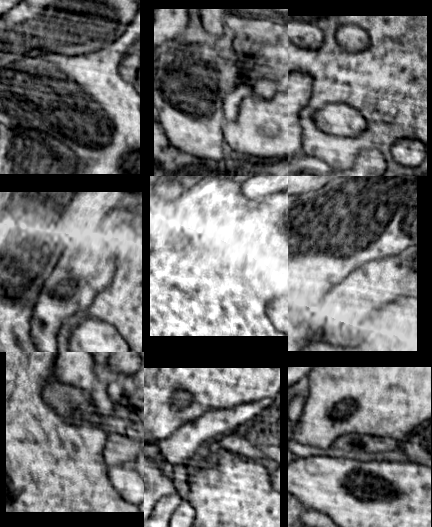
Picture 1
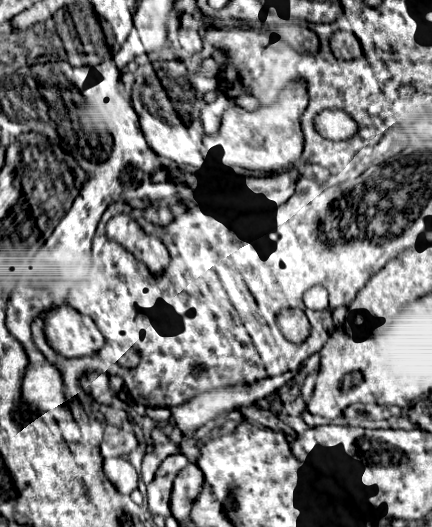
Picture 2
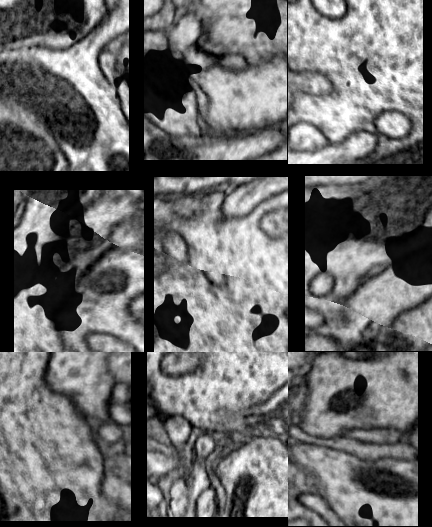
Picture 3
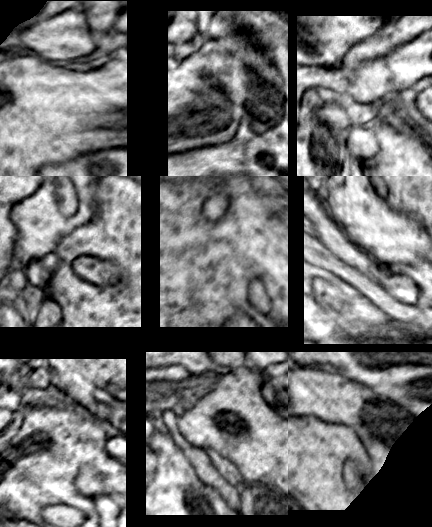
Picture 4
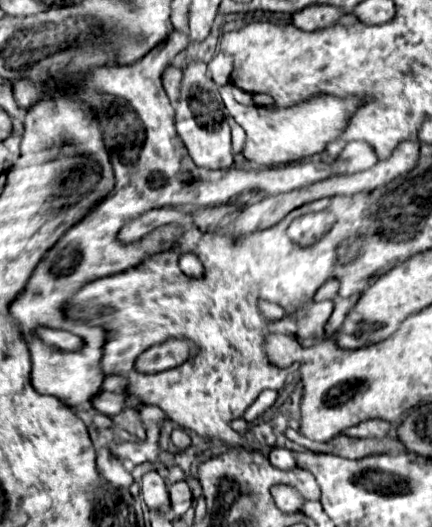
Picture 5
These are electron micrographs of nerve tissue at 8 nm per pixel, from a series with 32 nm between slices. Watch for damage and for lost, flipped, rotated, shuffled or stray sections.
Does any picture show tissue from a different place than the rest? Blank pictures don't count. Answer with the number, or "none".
none

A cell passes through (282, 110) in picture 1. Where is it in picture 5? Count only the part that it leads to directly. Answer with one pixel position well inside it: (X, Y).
(276, 135)

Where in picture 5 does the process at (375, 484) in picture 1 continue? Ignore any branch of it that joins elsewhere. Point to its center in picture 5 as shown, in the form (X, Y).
(390, 501)

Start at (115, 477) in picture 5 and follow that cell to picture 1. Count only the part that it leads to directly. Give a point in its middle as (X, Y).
(130, 488)

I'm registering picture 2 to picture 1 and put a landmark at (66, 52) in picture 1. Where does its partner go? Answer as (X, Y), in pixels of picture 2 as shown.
(73, 61)

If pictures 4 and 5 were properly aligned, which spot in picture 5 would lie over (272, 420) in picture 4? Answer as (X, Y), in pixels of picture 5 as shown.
(373, 353)

